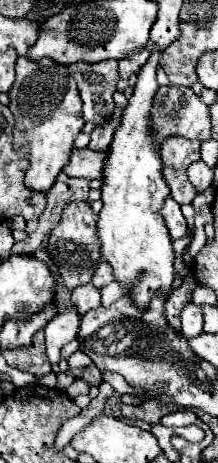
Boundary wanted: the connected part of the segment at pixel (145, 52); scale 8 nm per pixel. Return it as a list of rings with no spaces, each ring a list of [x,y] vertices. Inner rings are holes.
[[[144,47],[142,51],[134,53],[132,57],[126,57],[126,59],[122,59],[122,61],[118,61],[118,63],[120,63],[120,65],[118,65],[120,77],[122,77],[122,79],[128,79],[132,73],[138,73],[138,69],[146,63],[148,55],[150,55],[150,47]]]

